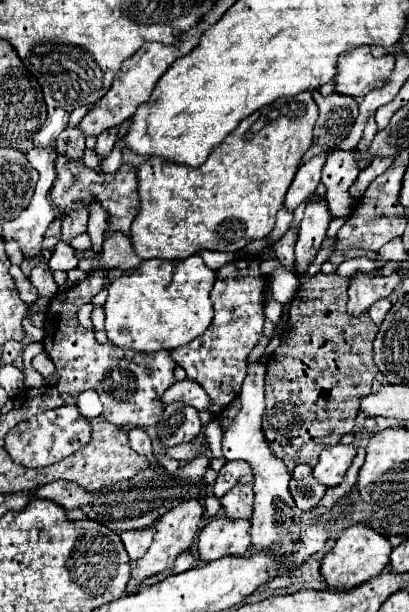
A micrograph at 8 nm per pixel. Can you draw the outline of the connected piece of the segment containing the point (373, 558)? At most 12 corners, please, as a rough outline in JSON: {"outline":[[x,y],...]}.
{"outline":[[366,523],[340,533],[320,571],[352,589],[380,575],[392,545]]}

